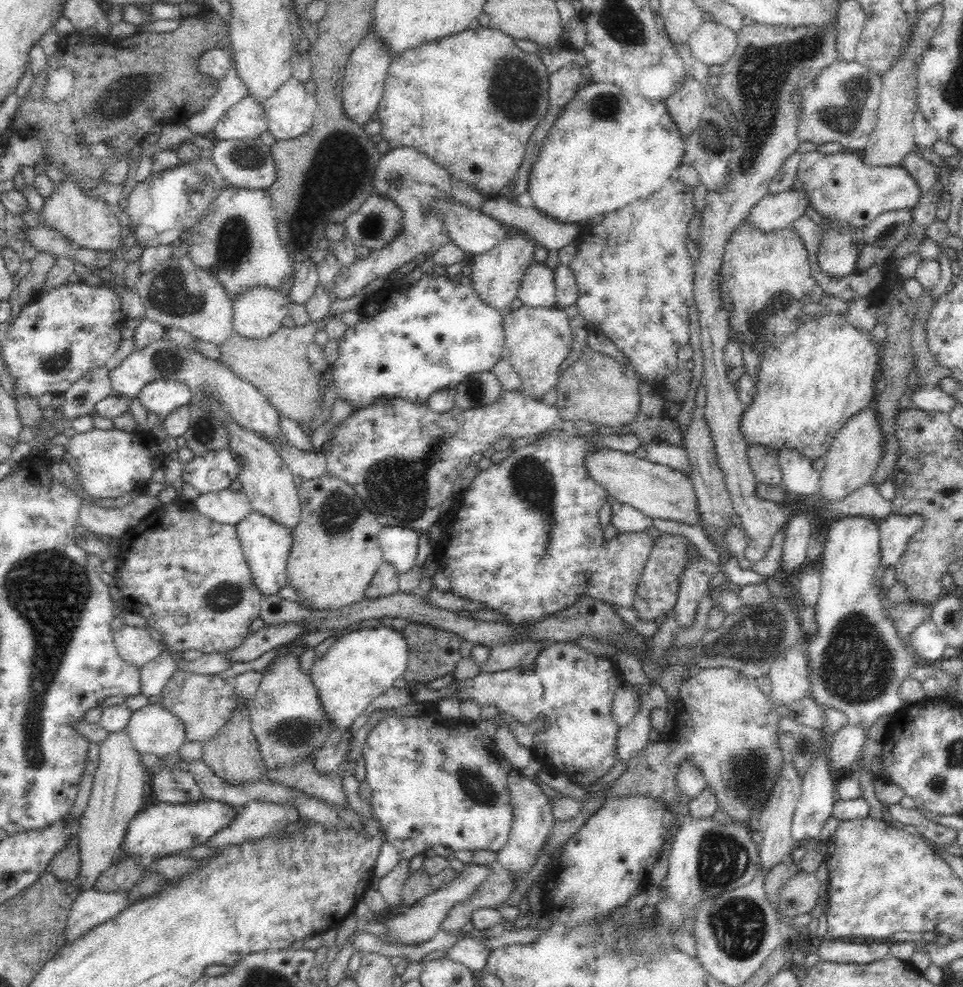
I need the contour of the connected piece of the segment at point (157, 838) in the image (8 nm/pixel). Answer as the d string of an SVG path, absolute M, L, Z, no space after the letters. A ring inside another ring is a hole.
M206 798L194 804L155 802L146 806L131 820L122 848L126 856L138 855L153 860L153 856L168 856L187 851L194 846L206 845L214 834L234 821L240 810L240 807Z

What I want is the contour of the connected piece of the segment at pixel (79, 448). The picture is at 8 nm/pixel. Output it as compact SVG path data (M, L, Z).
M116 429L76 433L66 444L68 459L75 466L83 489L92 500L97 498L118 498L136 490L151 480L154 471L152 459L155 456L151 446L138 442L131 432Z

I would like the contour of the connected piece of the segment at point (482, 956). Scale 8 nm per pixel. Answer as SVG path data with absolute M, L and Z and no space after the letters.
M462 935L458 941L447 951L438 954L432 954L431 957L450 957L454 961L458 961L470 969L483 971L486 966L486 958L491 953L486 948L486 942L491 936L472 936L472 938L464 938Z

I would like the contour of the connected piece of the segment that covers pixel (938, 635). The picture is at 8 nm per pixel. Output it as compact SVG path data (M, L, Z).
M931 621L922 622L914 632L912 632L912 649L918 661L922 663L937 663L942 660L947 644L944 635L938 627Z

